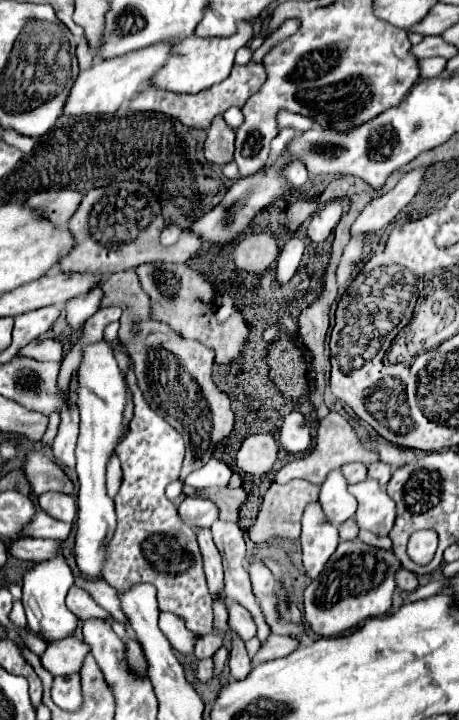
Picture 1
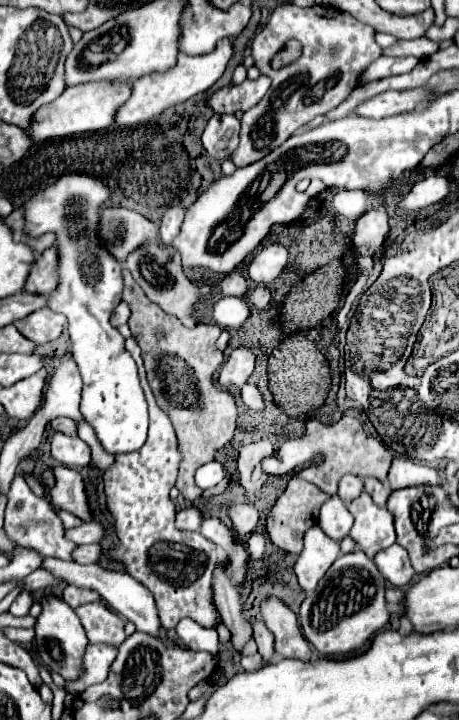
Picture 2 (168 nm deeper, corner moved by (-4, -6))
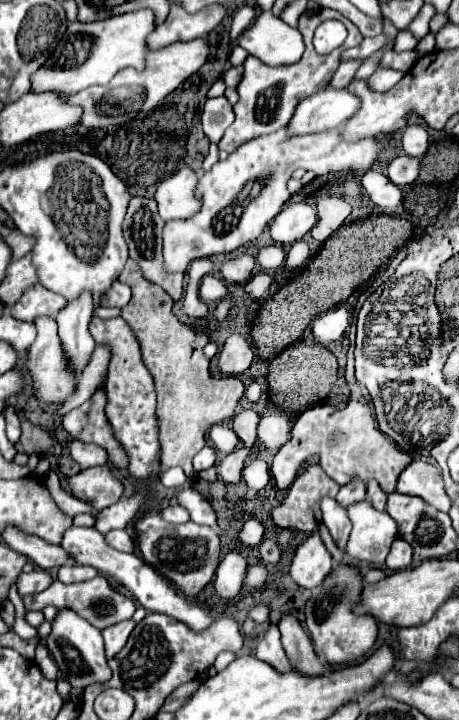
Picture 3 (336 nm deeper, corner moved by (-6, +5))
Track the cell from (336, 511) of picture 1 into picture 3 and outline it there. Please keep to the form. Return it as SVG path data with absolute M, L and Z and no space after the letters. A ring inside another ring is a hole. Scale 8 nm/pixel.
M324 497L320 509L322 509L322 523L328 527L334 541L344 549L348 535L352 531L350 517L346 517L346 509L342 505L338 505L338 501L334 497Z

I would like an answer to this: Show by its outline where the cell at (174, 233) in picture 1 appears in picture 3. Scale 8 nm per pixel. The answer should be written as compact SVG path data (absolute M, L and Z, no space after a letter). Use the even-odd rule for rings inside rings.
M184 167L158 185L154 199L158 203L158 213L164 221L186 219L198 211L200 203L194 197L196 183L198 183L196 173Z

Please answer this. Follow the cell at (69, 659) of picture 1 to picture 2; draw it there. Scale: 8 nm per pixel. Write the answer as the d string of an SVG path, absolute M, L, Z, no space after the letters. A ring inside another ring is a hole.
M90 644L84 654L84 676L76 684L66 684L72 688L72 694L84 692L84 688L102 682L108 676L108 670L118 654L116 646L110 644Z

